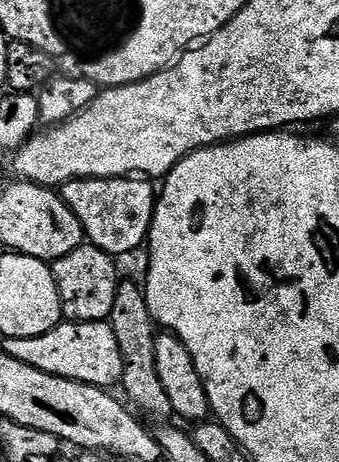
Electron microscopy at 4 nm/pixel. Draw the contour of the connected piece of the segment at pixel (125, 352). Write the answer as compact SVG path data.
M128 281L121 282L116 289L114 308L109 317L109 325L115 333L119 350L123 357L122 389L146 413L164 419L173 416L170 399L158 380L158 369L154 362L154 343L156 342L156 324L150 315L149 305L145 301L143 288Z

